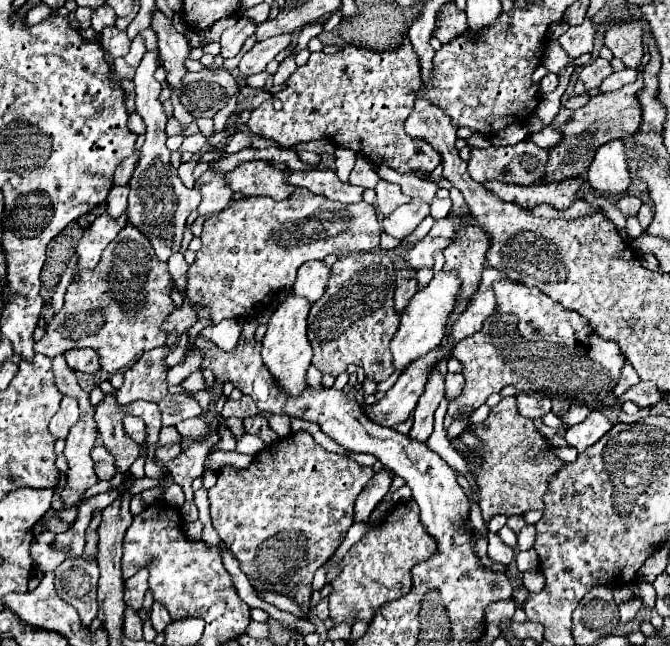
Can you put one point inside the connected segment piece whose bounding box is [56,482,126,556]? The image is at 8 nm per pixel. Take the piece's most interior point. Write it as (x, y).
(75, 537)

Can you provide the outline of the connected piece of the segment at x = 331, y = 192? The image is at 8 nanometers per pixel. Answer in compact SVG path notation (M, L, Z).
M304 170L304 172L292 172L288 178L290 184L308 188L314 194L322 194L330 200L338 200L342 204L350 202L360 202L364 188L362 186L352 186L344 184L334 170Z

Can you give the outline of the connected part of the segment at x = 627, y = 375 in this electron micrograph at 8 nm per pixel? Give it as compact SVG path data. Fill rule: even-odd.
M626 364L624 368L622 368L622 376L620 376L620 382L616 384L616 388L614 388L614 394L616 394L616 398L620 398L628 388L632 388L634 384L638 384L640 382L640 378L638 378L638 374L636 374L636 370L630 366L630 364Z

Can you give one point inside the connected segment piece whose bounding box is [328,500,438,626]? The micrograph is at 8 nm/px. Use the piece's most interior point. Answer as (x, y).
(376, 571)

